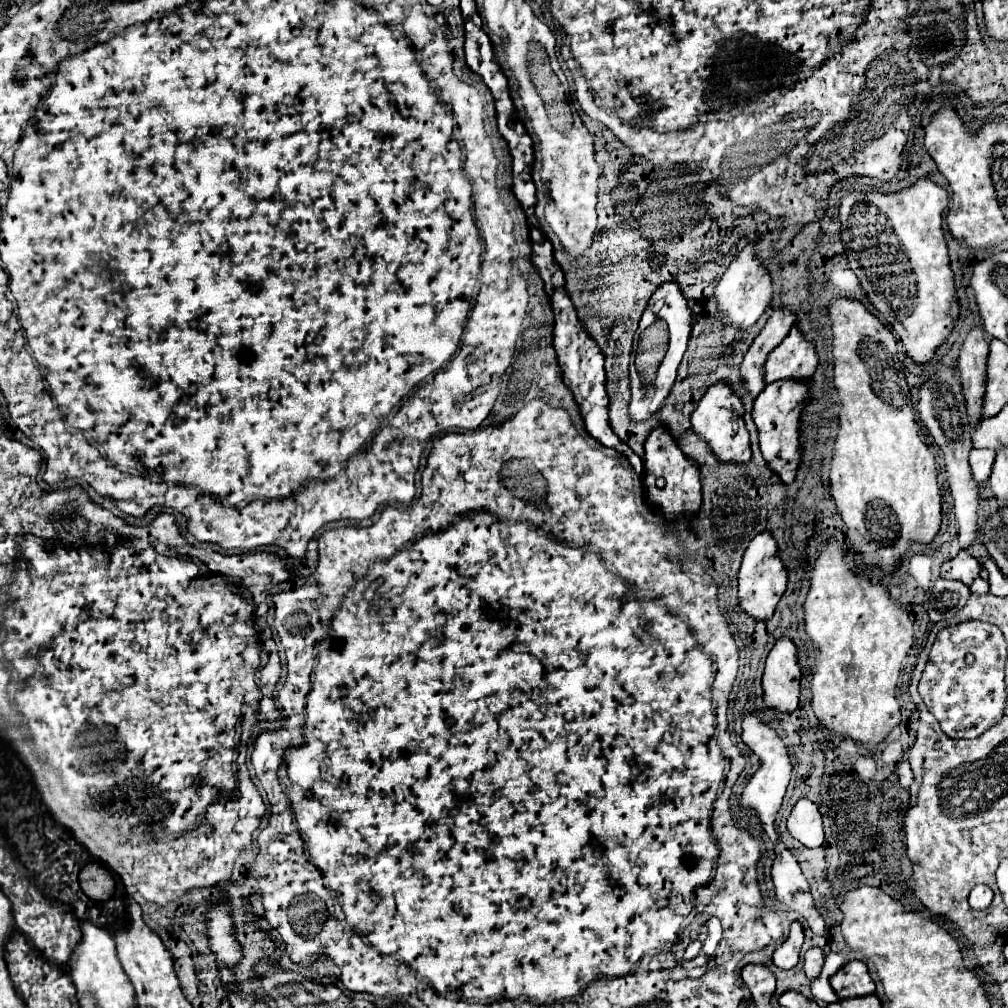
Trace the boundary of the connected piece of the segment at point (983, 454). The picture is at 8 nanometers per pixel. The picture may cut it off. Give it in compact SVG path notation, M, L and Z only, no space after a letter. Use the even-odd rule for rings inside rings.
M972 449L970 451L970 467L972 467L972 475L978 483L986 483L990 473L992 473L992 463L996 453L992 449Z

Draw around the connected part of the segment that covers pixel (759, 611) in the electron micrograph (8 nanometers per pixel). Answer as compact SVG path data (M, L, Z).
M762 531L750 541L750 545L744 553L738 577L740 577L740 585L738 585L740 607L754 619L768 621L788 585L788 571L786 571L782 559L778 557L778 545L776 545L776 539L772 537L772 531Z

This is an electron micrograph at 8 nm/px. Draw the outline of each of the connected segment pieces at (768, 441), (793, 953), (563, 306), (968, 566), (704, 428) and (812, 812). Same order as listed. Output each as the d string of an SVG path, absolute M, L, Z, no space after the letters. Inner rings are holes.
M782 379L776 383L768 383L766 389L756 397L754 403L754 423L760 435L760 449L770 469L782 479L782 483L790 485L796 479L798 465L802 461L802 445L800 445L800 425L804 407L810 403L810 381L796 383L796 379Z
M794 921L788 939L774 951L776 967L792 969L798 963L798 955L800 955L802 943L804 943L804 929L802 929L802 925L798 921Z
M542 243L540 255L534 253L532 263L538 269L540 277L544 279L546 293L552 293L552 303L554 303L554 315L556 315L556 325L554 325L554 349L558 355L558 363L564 373L564 383L566 387L574 393L574 399L580 407L580 413L584 417L588 433L600 441L606 447L614 447L618 451L626 451L626 445L616 439L610 423L608 423L608 393L606 393L606 371L604 371L604 355L596 343L592 343L592 337L586 333L584 325L578 319L578 313L564 289L564 273L558 263L554 263L554 253L552 245Z
M960 551L958 557L954 557L942 565L942 577L964 581L964 585L972 585L972 581L978 577L978 573L980 573L980 563L966 551Z
M726 379L716 381L706 389L706 393L700 397L698 407L692 413L692 427L700 439L704 439L714 455L724 463L748 463L752 457L750 451L750 435L744 423L744 405L742 399L732 391L730 383Z
M800 799L788 817L788 831L806 847L820 847L824 843L822 813L810 799Z

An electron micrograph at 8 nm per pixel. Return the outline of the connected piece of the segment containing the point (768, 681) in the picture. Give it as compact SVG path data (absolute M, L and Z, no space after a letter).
M782 637L772 647L762 677L764 705L778 711L794 711L800 695L800 665L798 651L790 637Z

